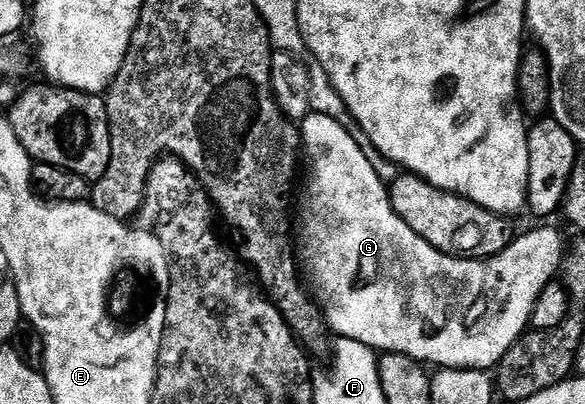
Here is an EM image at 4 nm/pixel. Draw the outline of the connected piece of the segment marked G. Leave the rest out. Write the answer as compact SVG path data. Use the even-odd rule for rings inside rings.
M309 111L299 125L298 131L302 141L302 152L312 163L312 177L308 180L308 188L300 192L300 225L294 228L294 252L298 257L298 268L305 281L312 280L312 288L315 303L322 313L322 320L336 331L337 337L345 336L354 342L362 342L366 347L375 350L377 353L397 352L406 354L410 358L420 361L425 366L433 366L437 369L442 368L479 368L481 370L492 370L497 367L503 356L520 339L529 327L532 312L535 304L548 284L557 279L561 271L561 264L566 253L564 240L552 228L536 228L533 232L524 232L515 237L511 244L506 246L496 256L489 256L487 260L470 260L458 256L447 256L445 252L439 252L426 238L422 238L394 210L390 188L378 176L374 166L369 159L362 154L355 141L355 135L348 133L338 121L332 116L327 116L324 112Z

